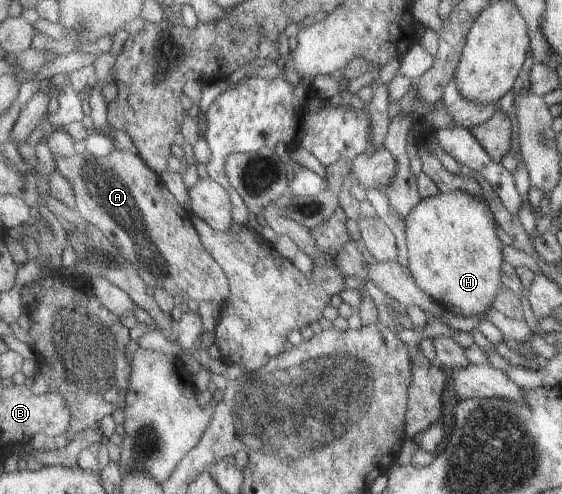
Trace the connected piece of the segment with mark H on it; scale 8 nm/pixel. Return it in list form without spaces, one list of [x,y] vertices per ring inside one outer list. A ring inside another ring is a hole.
[[[460,190],[437,192],[429,198],[420,199],[403,219],[404,241],[408,254],[406,267],[413,282],[427,296],[462,317],[483,314],[501,285],[499,269],[502,261],[502,244],[495,235],[497,226],[486,202]]]

